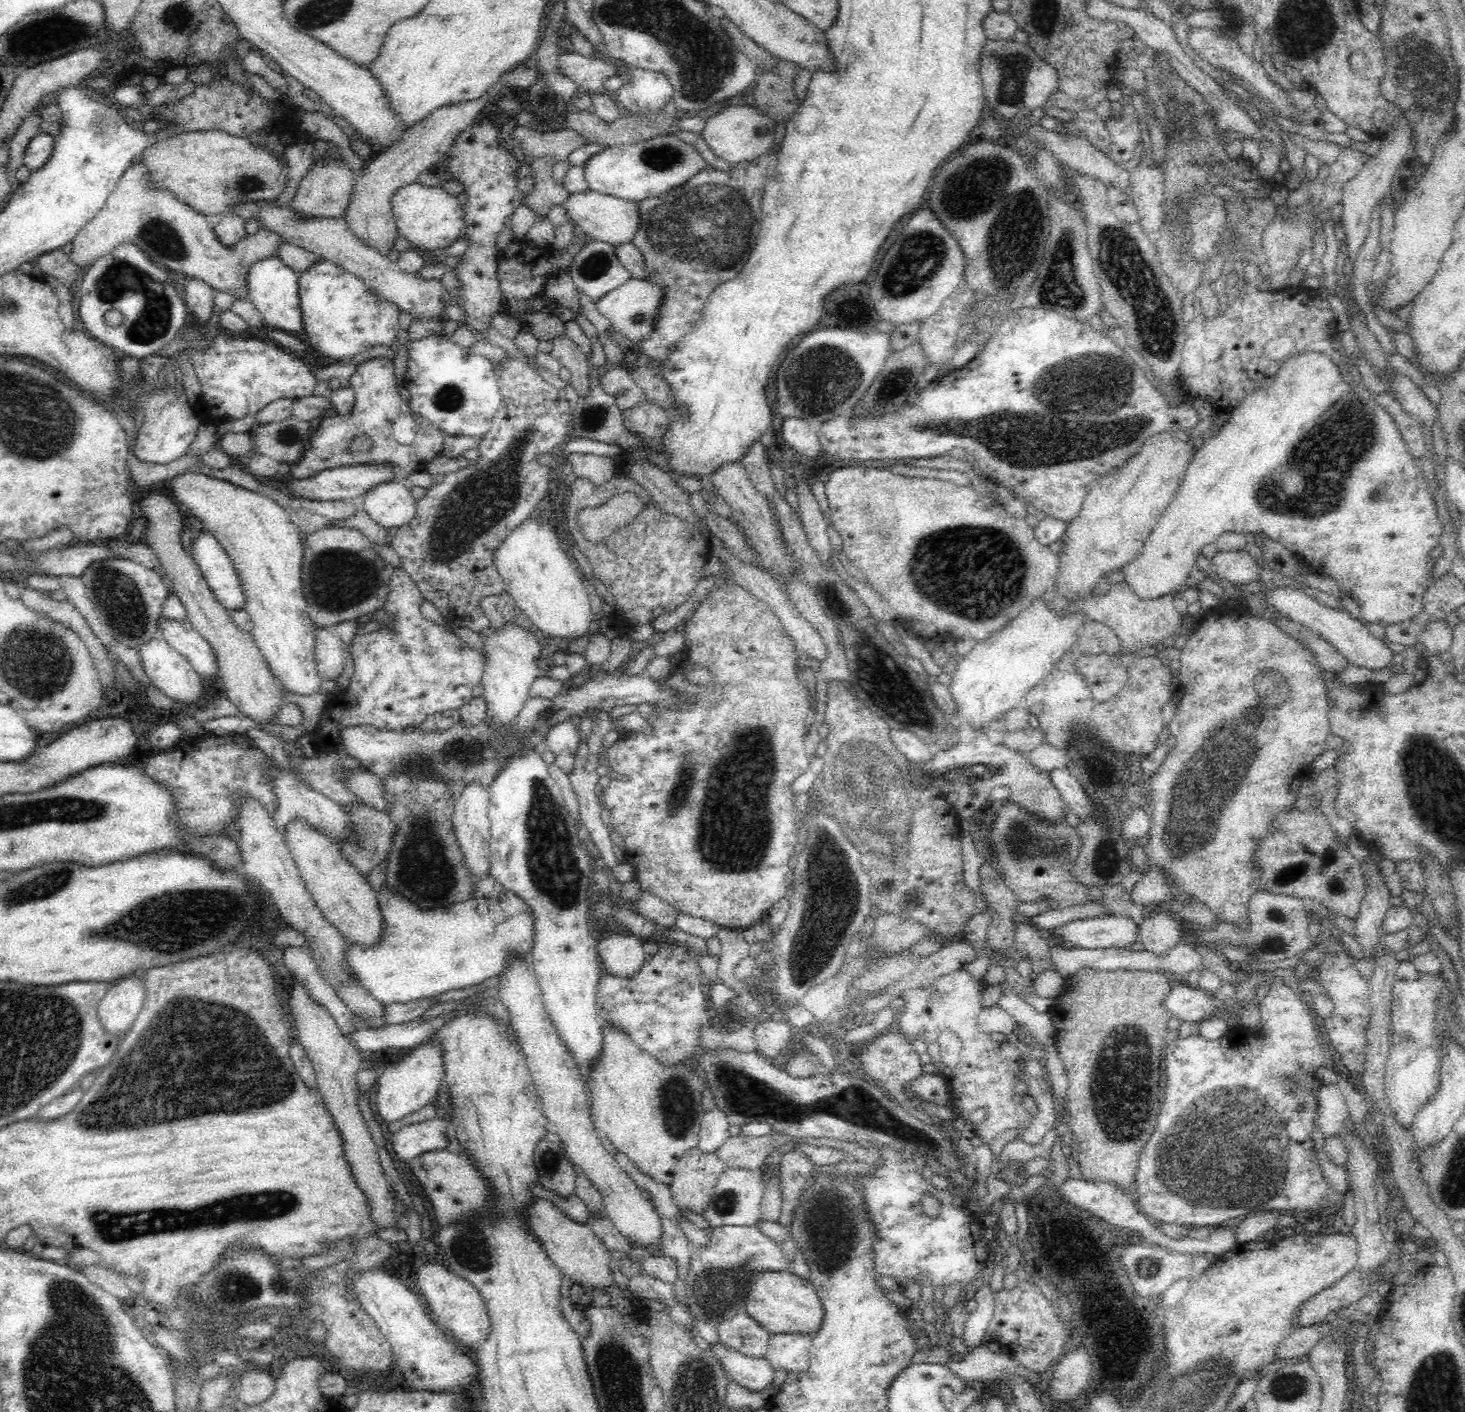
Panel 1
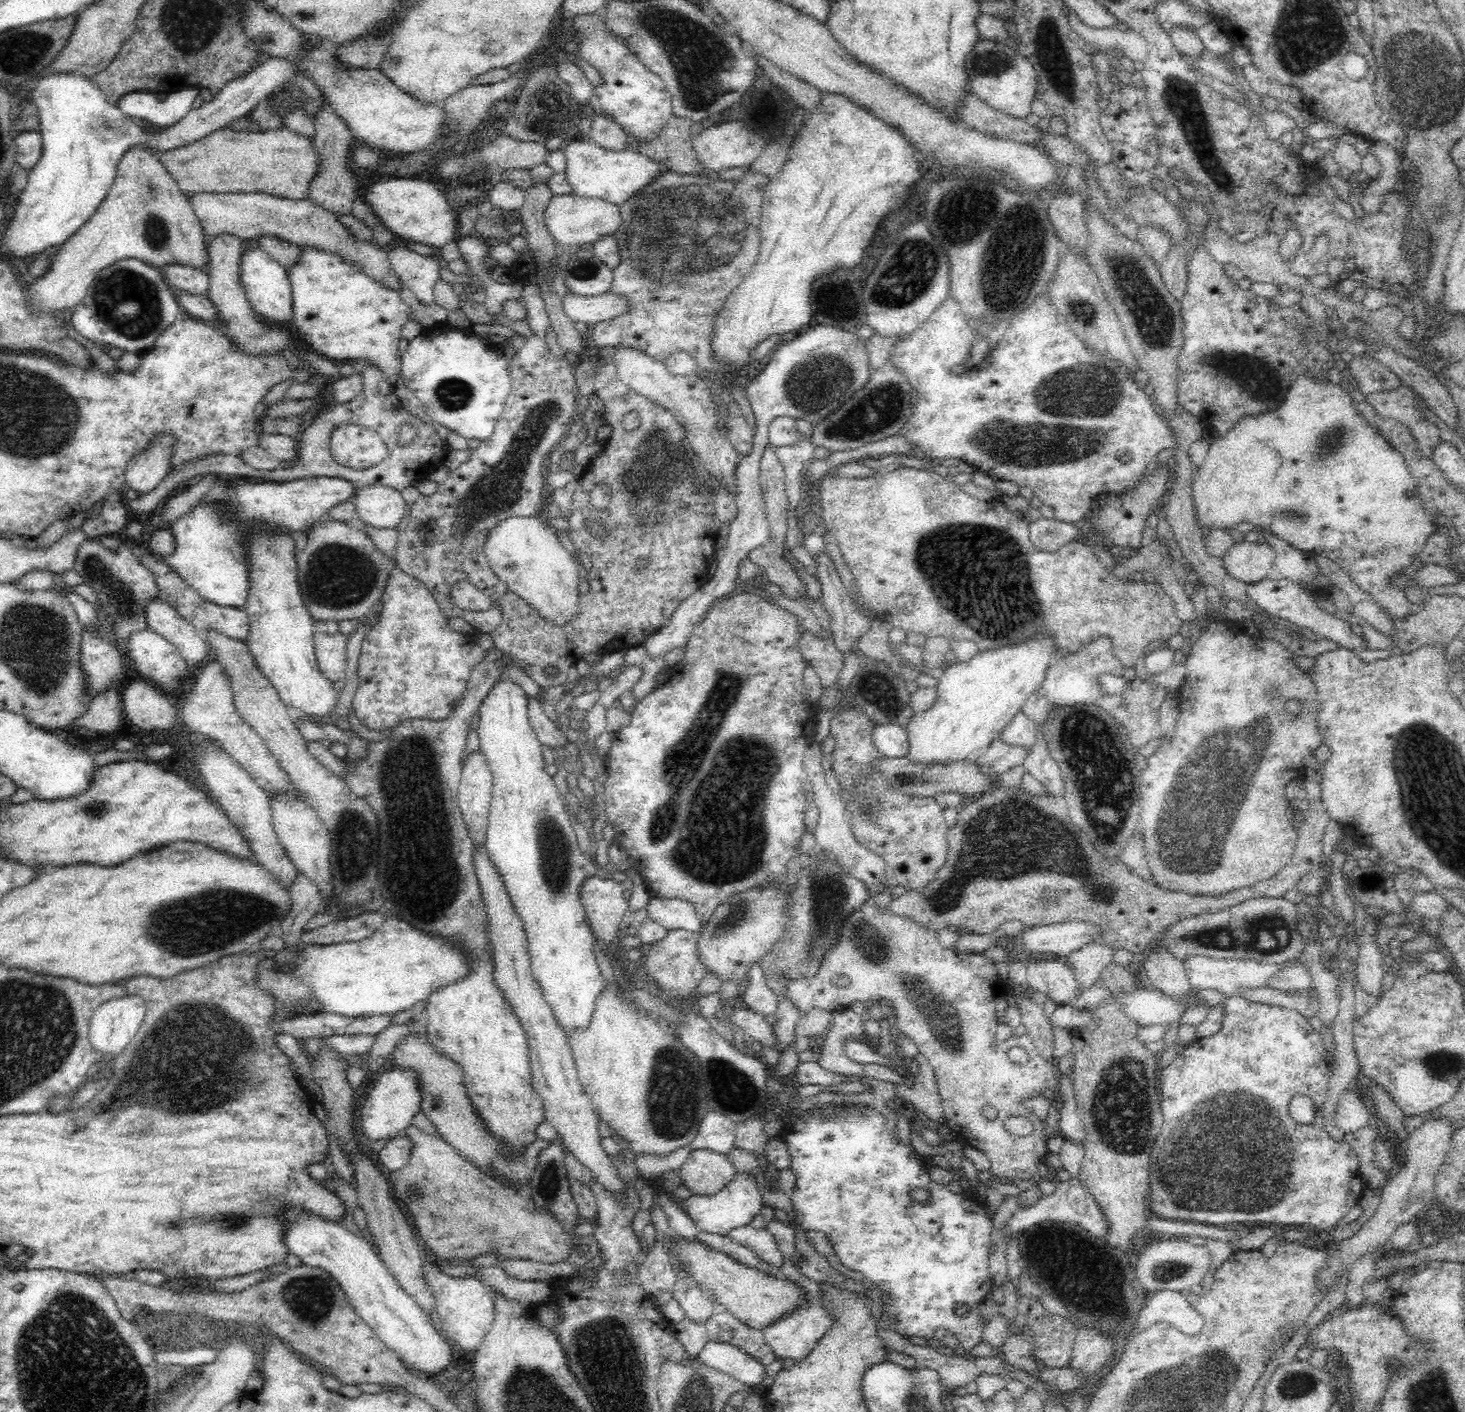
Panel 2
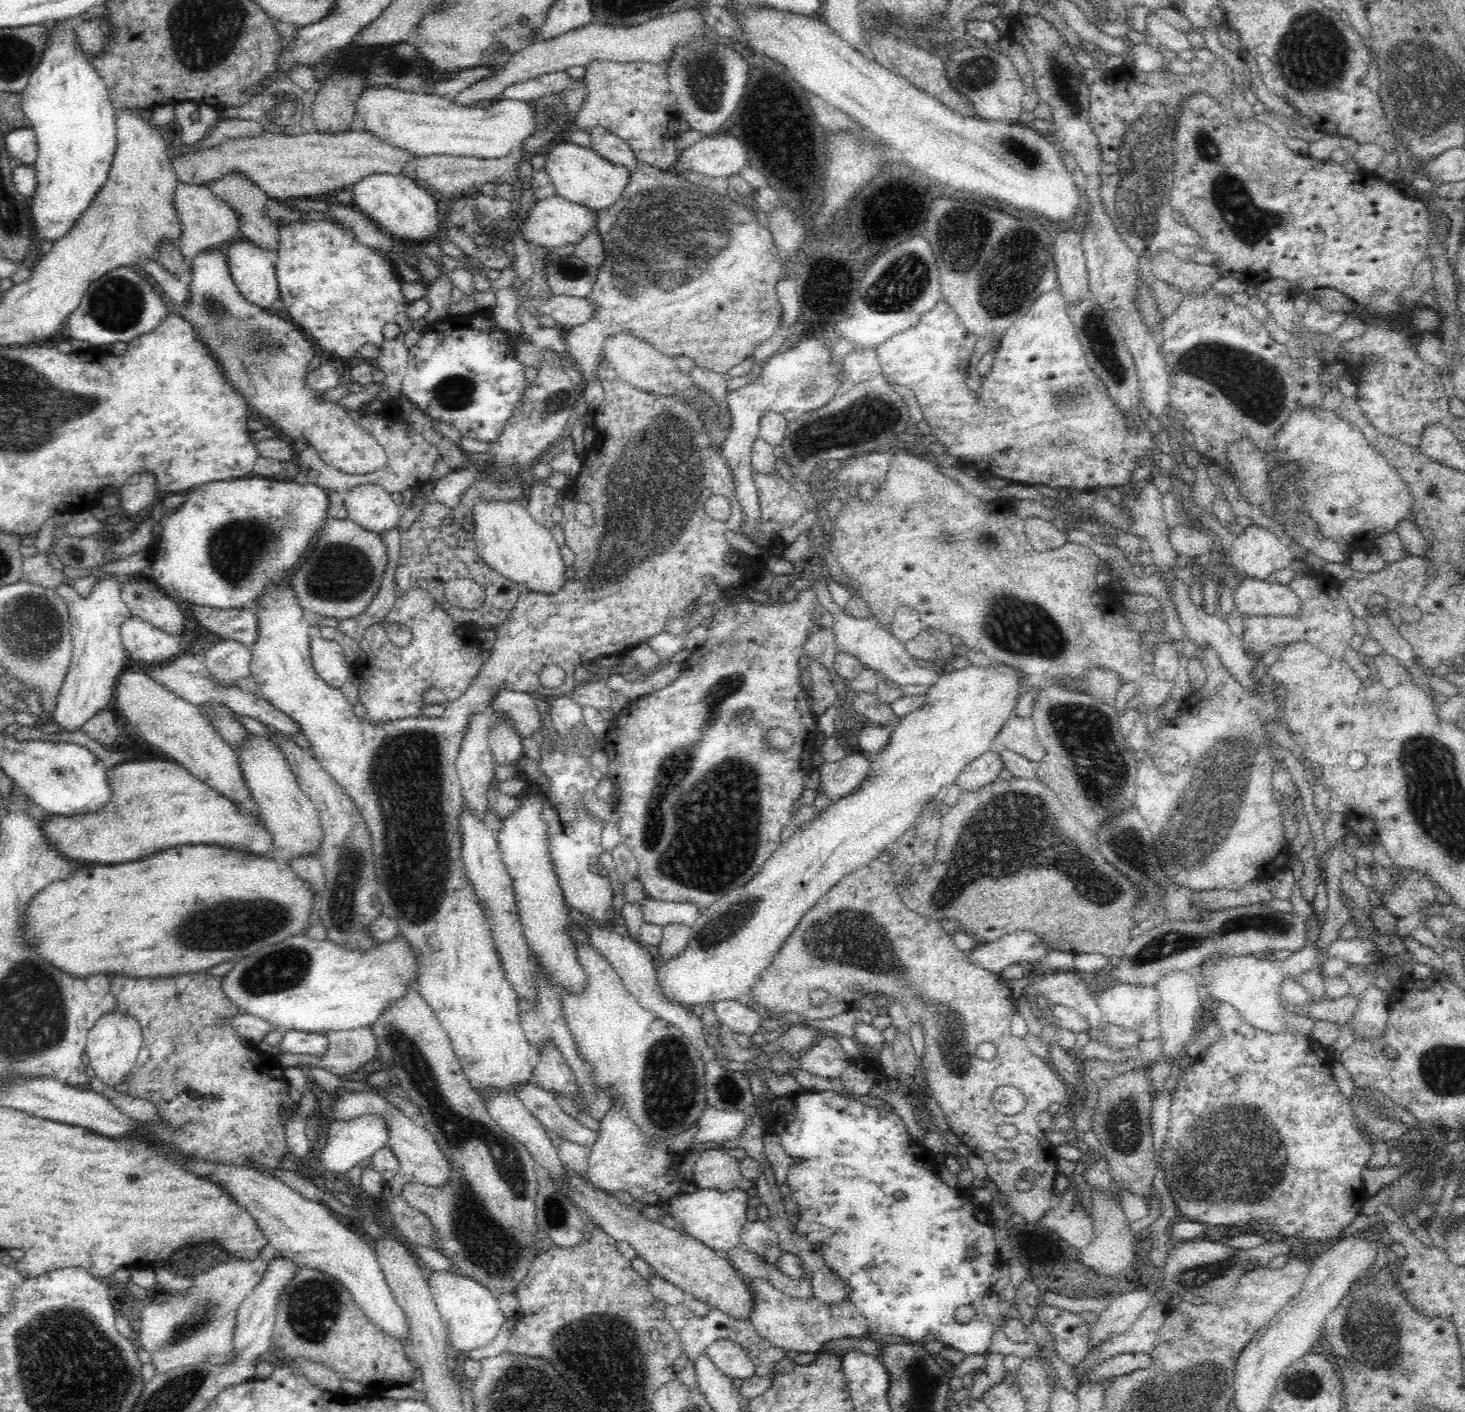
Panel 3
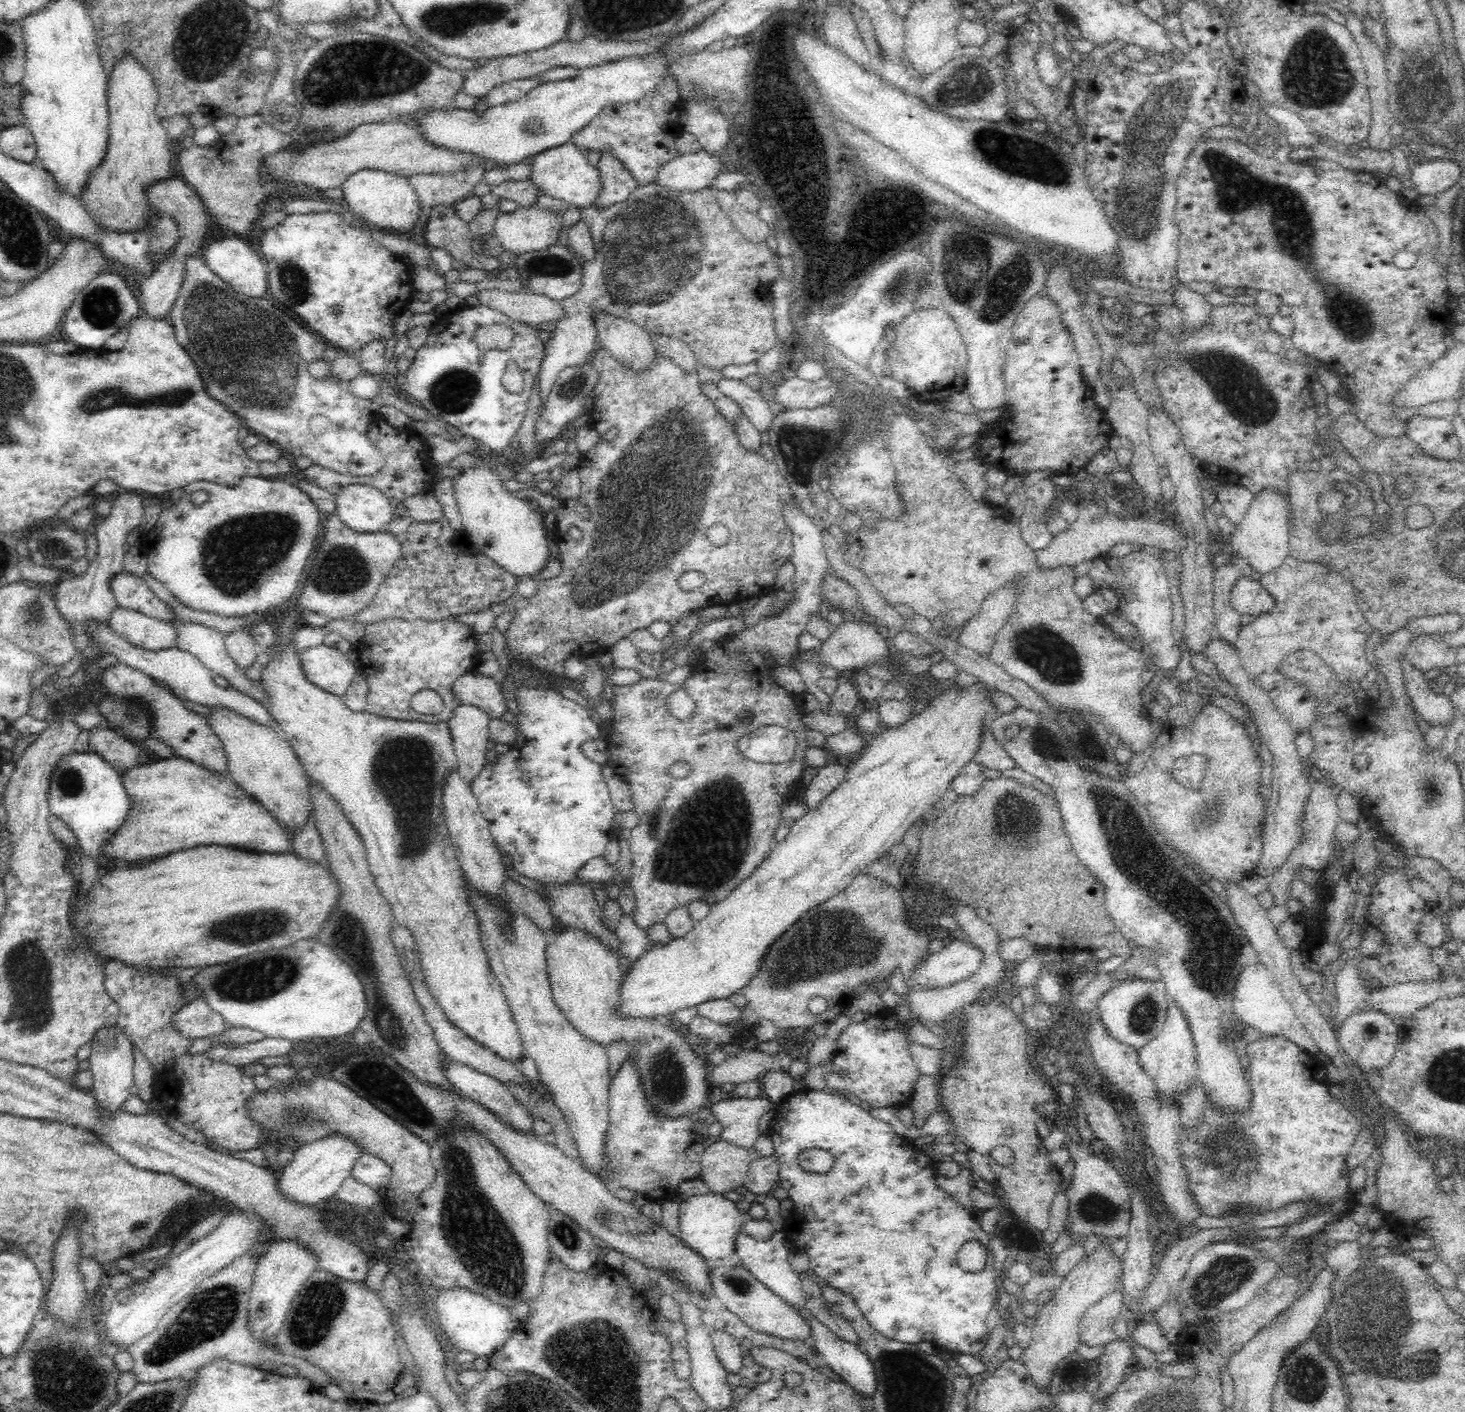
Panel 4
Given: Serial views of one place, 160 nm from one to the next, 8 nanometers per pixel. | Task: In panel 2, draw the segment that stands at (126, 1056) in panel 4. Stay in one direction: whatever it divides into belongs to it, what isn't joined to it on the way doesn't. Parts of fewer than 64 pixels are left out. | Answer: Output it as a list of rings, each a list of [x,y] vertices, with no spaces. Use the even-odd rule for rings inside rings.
[[[124,996],[108,1000],[93,1014],[88,1026],[88,1039],[97,1054],[102,1054],[102,1063],[110,1066],[113,1060],[126,1050],[135,1034],[144,1026],[145,1004],[140,996]]]

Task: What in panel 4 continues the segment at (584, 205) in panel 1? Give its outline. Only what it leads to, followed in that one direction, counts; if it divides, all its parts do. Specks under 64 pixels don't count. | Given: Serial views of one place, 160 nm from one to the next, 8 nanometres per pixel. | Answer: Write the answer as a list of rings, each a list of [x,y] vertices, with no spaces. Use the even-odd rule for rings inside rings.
[[[568,206],[560,215],[550,213],[548,209],[538,207],[520,207],[515,211],[500,213],[494,220],[493,236],[495,236],[504,250],[515,254],[542,250],[546,246],[552,246],[559,242],[558,232],[560,228],[567,228],[570,224],[576,224],[581,219],[581,211],[578,207]]]

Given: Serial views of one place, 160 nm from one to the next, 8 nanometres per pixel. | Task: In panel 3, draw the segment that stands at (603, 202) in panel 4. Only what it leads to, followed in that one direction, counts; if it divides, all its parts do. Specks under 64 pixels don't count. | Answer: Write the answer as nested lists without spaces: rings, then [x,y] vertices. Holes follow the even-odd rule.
[[[602,127],[590,129],[589,133],[591,134],[591,148],[602,159],[620,168],[626,168],[629,176],[636,172],[638,168],[636,155],[626,141]]]

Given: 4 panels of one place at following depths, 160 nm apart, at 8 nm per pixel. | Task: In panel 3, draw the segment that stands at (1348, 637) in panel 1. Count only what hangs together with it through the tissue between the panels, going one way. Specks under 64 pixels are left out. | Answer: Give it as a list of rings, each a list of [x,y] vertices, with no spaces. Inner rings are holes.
[[[1246,578],[1233,592],[1233,604],[1242,614],[1251,616],[1296,616],[1299,599],[1289,586],[1269,584],[1266,580]]]

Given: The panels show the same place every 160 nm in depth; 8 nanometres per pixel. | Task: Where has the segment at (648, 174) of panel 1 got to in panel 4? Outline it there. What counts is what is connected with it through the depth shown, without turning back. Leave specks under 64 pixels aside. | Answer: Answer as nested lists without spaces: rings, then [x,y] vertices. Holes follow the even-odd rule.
[[[571,142],[539,152],[530,158],[529,163],[532,166],[532,173],[528,178],[542,194],[559,198],[569,206],[579,209],[592,206],[598,198],[598,192],[602,188],[599,170],[591,166],[587,156]]]

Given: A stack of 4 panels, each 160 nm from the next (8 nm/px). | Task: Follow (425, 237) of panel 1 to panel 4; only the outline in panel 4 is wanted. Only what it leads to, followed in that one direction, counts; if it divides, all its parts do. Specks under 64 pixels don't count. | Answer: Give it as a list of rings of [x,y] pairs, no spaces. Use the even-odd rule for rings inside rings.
[[[365,169],[346,176],[340,188],[343,191],[342,201],[347,202],[351,212],[354,212],[361,224],[367,228],[392,228],[397,234],[401,234],[412,230],[418,220],[421,211],[418,207],[418,195],[406,177]]]

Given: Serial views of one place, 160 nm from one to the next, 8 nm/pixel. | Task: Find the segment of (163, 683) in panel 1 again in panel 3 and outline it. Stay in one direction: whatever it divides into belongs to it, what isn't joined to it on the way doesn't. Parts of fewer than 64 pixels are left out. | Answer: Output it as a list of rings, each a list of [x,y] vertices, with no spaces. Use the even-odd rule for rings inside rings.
[[[130,616],[122,622],[120,636],[129,656],[147,664],[164,664],[180,652],[181,640],[186,632],[170,635],[137,616]]]

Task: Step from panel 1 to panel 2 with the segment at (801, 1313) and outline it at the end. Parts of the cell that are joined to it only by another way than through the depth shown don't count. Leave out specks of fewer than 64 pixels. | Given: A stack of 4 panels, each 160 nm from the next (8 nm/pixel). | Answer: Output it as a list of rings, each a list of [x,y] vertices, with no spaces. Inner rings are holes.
[[[667,1235],[667,1237],[668,1252],[676,1262],[676,1265],[673,1265],[674,1269],[678,1271],[678,1268],[681,1268],[678,1272],[687,1272],[691,1280],[696,1281],[700,1289],[707,1292],[707,1296],[711,1295],[713,1302],[718,1301],[724,1310],[750,1328],[761,1330],[772,1324],[774,1320],[782,1318],[786,1312],[792,1312],[806,1296],[794,1282],[769,1276],[756,1268],[747,1268],[745,1264],[710,1248],[699,1240],[691,1240],[679,1235]]]

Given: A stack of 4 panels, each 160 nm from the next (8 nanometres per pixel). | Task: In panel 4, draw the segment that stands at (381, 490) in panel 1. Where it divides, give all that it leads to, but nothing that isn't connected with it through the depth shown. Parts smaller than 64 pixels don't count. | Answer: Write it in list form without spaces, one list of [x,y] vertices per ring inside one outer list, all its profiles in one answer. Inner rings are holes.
[[[352,484],[345,486],[334,495],[335,512],[333,515],[338,516],[341,522],[347,528],[354,532],[387,532],[390,520],[393,518],[393,506],[389,504],[389,497],[382,494],[378,489],[365,484]]]

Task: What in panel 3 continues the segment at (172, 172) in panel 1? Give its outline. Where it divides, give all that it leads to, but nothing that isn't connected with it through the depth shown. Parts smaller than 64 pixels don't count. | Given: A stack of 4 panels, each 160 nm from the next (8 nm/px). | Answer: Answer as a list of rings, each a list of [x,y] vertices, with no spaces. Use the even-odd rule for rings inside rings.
[[[312,128],[309,133],[296,136],[265,131],[257,137],[226,139],[217,147],[205,151],[196,151],[196,154],[172,156],[171,162],[179,182],[204,185],[204,182],[208,182],[208,180],[218,180],[218,178],[222,178],[222,176],[229,173],[242,173],[242,175],[252,180],[270,199],[288,198],[295,201],[309,196],[316,196],[316,194],[322,194],[329,190],[347,188],[358,182],[363,176],[375,173],[401,174],[402,170],[416,158],[418,157],[412,155],[412,152],[388,144],[379,136],[367,130],[360,132],[348,129],[346,132],[321,132]]]

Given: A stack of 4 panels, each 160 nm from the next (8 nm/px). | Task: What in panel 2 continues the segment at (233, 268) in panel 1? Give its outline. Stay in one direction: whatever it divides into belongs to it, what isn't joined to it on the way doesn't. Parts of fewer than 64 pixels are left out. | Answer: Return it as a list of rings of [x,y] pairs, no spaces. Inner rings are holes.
[[[134,144],[120,158],[116,168],[116,176],[106,198],[96,208],[96,212],[68,239],[58,253],[52,256],[46,272],[34,282],[24,286],[24,296],[28,303],[28,313],[33,315],[66,316],[72,308],[86,298],[89,286],[103,268],[124,259],[138,259],[154,267],[166,264],[185,264],[204,270],[206,266],[206,244],[202,225],[194,215],[186,195],[179,189],[174,177],[164,168],[154,152],[147,144]]]

